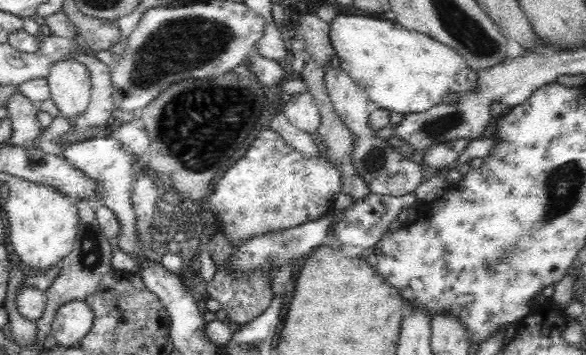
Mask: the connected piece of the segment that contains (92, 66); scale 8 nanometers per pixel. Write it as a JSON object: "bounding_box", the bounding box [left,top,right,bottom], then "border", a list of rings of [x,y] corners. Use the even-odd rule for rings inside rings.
{"bounding_box":[69,34,114,126],"border":[[[78,34],[71,38],[75,49],[71,50],[69,57],[77,61],[89,71],[89,82],[91,83],[90,101],[86,111],[81,116],[81,126],[103,126],[110,124],[114,111],[113,87],[111,73],[106,63],[103,63],[95,54],[89,54],[81,49],[82,40]]]}

